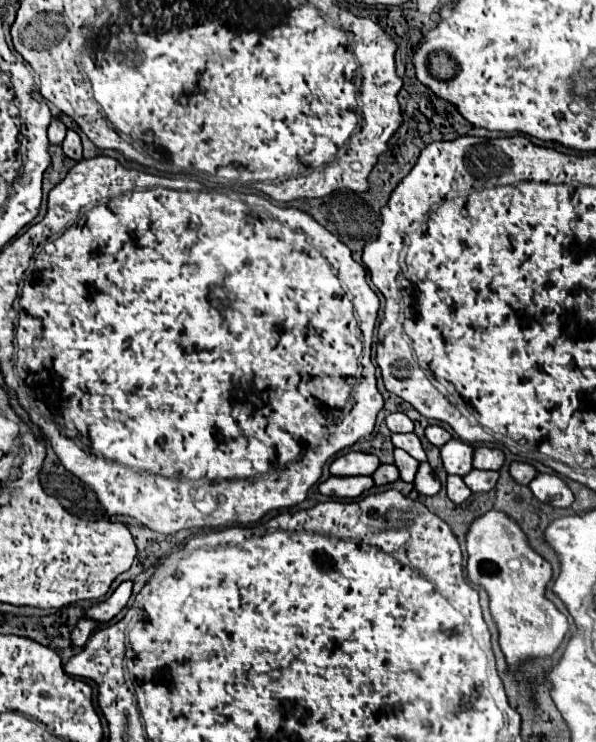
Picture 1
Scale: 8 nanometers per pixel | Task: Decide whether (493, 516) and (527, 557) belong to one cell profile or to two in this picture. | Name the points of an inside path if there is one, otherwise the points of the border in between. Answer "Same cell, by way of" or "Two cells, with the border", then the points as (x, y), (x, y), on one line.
Same cell, by way of (513, 555)

